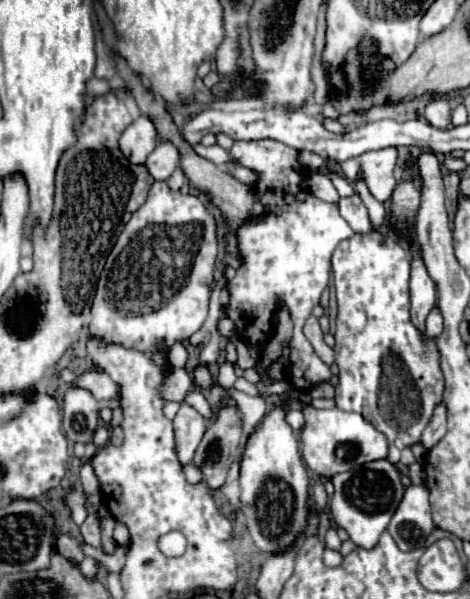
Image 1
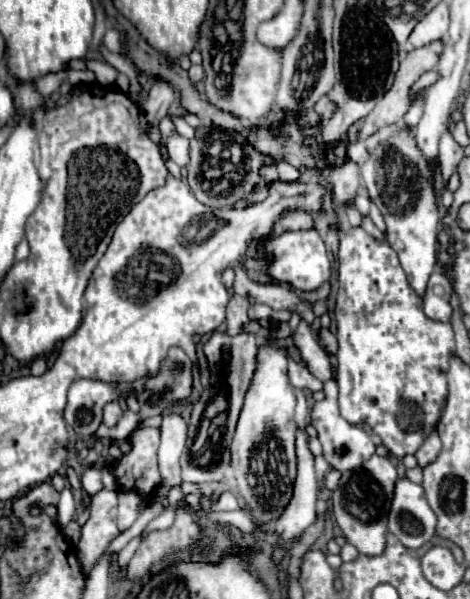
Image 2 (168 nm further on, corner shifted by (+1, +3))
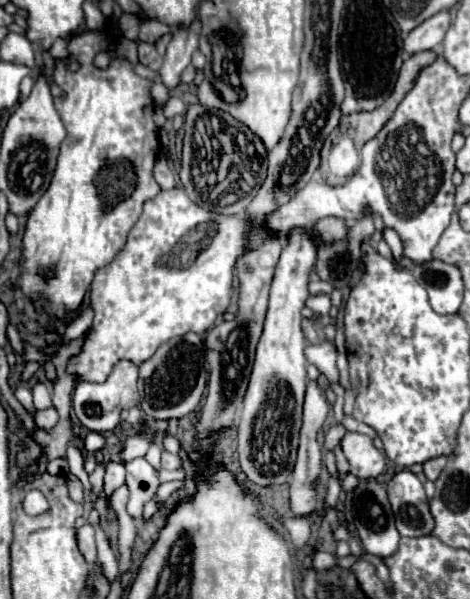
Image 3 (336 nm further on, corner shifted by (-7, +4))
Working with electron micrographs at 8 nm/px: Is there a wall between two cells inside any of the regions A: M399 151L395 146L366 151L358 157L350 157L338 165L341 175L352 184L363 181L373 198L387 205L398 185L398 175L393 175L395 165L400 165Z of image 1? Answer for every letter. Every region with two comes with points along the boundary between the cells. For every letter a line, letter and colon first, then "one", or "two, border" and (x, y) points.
A: one

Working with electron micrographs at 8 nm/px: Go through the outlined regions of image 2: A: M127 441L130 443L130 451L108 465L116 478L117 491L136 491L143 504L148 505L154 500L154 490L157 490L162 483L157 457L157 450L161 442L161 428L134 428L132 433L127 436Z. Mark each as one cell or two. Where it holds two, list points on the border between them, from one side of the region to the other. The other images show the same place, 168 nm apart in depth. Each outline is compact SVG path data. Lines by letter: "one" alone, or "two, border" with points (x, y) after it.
A: one

